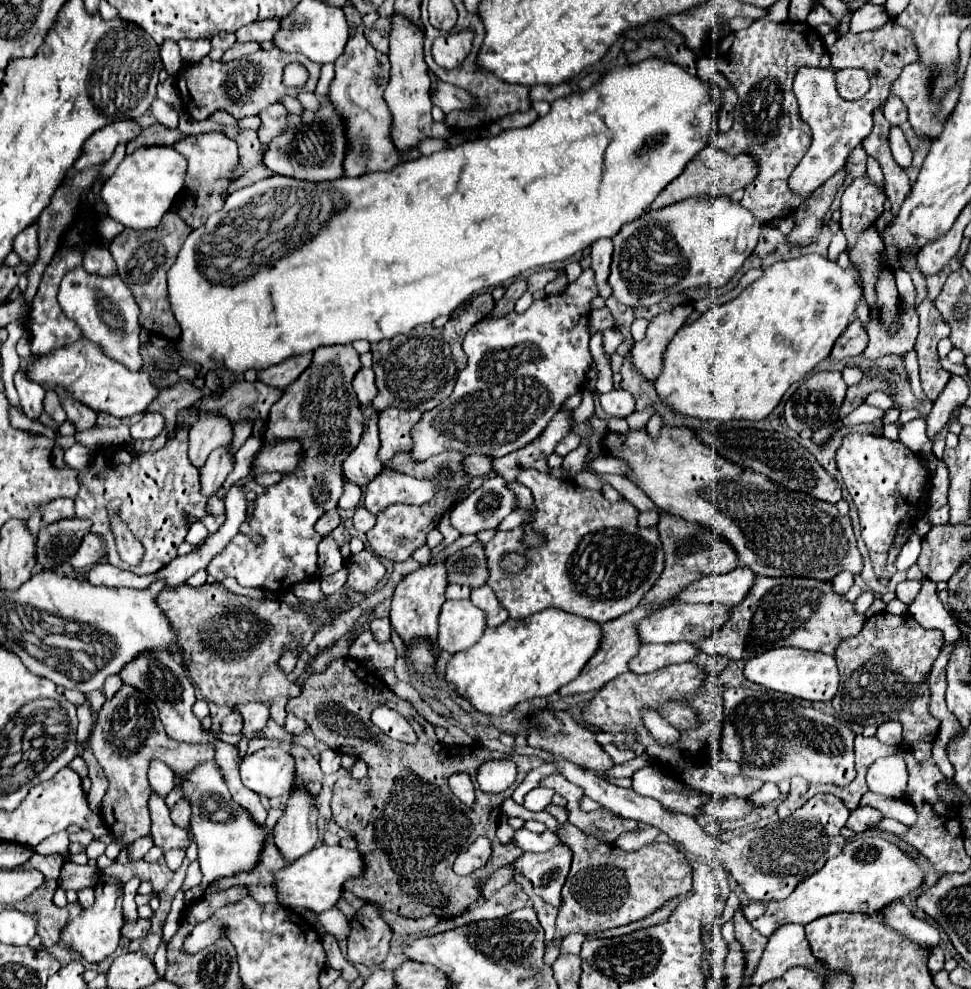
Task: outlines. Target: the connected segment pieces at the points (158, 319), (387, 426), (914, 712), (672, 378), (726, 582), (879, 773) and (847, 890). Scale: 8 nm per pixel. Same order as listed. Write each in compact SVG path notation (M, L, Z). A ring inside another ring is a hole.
M166 213L162 223L156 229L146 229L146 231L124 229L110 243L110 253L118 265L118 273L122 281L130 287L130 291L134 293L140 305L140 325L146 327L150 333L158 333L168 341L176 341L180 337L180 325L168 303L166 275L174 265L176 255L188 235L190 235L190 229L184 225L184 221L174 213Z
M386 409L380 413L380 459L386 463L390 457L394 457L400 451L410 451L412 441L412 429L422 419L422 413L418 409Z
M880 613L866 619L862 631L854 637L846 637L836 649L836 663L840 669L840 687L836 697L832 699L832 707L842 721L858 723L858 725L882 725L886 721L898 721L904 727L904 739L908 743L914 741L932 741L940 729L940 721L928 713L930 703L930 669L934 659L940 653L944 635L940 629L924 629L914 621L912 615L890 615Z
M802 255L798 259L788 259L788 261L778 261L774 263L772 267L768 267L764 271L764 277L760 277L758 281L754 281L752 285L748 285L734 301L730 303L724 303L720 307L710 307L706 313L700 315L700 319L696 319L694 323L688 323L684 325L676 337L670 341L668 349L666 349L666 355L664 355L664 369L662 369L662 375L656 379L656 389L658 389L658 395L660 399L664 399L668 405L672 405L676 411L684 413L684 415L690 415L690 417L698 417L698 419L708 419L708 421L714 421L714 423L720 423L720 421L730 421L730 419L750 419L750 421L758 421L758 419L764 419L766 415L772 413L772 409L780 403L782 395L788 391L788 387L796 381L800 381L804 375L808 375L820 361L824 361L830 351L832 351L832 345L834 341L840 337L840 333L848 327L848 323L852 321L852 315L854 315L854 309L856 309L856 303L862 295L862 289L858 285L858 275L856 271L842 271L838 265L832 265L832 261L828 261L826 257L822 255Z
M736 567L730 573L708 575L694 581L678 593L680 603L724 603L738 605L756 583L756 573L750 567Z
M902 753L876 759L866 775L868 789L884 797L902 797L908 785L908 767Z
M858 837L844 845L840 855L826 861L826 865L812 877L804 879L790 897L782 901L772 901L766 905L762 917L752 921L754 929L770 937L784 923L806 925L818 917L838 913L838 911L860 911L876 913L888 903L898 901L914 893L924 883L924 871L918 867L916 859L902 851L898 845L882 837Z

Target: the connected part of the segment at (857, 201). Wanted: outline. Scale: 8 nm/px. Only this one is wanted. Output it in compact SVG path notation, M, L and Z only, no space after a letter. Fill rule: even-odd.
M858 177L854 179L844 195L842 195L842 219L840 219L840 231L844 233L848 245L846 253L858 243L862 233L872 227L878 217L882 215L882 203L886 195L870 181L870 177Z

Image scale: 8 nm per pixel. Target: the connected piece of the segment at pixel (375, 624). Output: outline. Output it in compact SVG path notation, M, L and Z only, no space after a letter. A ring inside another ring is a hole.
M374 619L370 623L370 631L378 641L390 641L390 621L388 619Z

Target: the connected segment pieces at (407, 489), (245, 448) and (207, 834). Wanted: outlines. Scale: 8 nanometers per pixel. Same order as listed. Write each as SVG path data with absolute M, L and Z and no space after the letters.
M384 469L376 479L372 479L366 485L364 507L376 515L378 511L382 511L386 505L392 503L424 505L432 499L434 495L424 495L424 481Z
M253 435L246 440L244 445L238 450L238 452L234 455L235 457L235 465L234 470L230 475L228 475L226 481L222 484L222 488L218 490L216 495L223 499L225 494L230 489L238 479L244 478L250 473L250 465L252 463L252 459L254 459L254 455L258 452L260 447L262 447L263 441L260 438L257 438Z
M206 761L204 765L196 767L190 777L180 779L184 787L184 795L190 797L192 803L192 833L198 845L198 863L202 869L203 879L200 885L185 892L184 903L192 903L194 899L199 899L208 887L210 881L232 877L238 873L250 873L258 861L260 853L264 851L264 843L274 835L272 831L268 833L266 825L258 825L252 815L242 809L236 801L228 801L226 805L226 789L224 789L224 779L220 777L220 771L216 769L214 761Z

